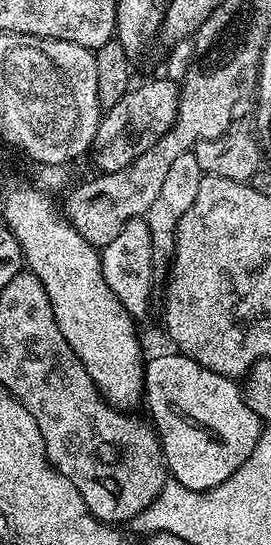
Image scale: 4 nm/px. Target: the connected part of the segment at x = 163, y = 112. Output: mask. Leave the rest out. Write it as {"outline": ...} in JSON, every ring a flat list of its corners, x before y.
{"outline":[[167,77,152,79,141,87,133,86,121,97,118,105,101,114,98,133,90,148,90,160,97,172,117,171,129,167,158,137,168,130,178,102,178,87]]}

